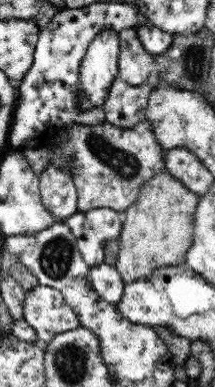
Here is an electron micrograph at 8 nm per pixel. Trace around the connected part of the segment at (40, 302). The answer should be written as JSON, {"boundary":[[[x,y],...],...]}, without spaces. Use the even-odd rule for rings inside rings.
{"boundary":[[[37,285],[34,289],[24,292],[23,299],[19,297],[19,300],[22,304],[22,319],[34,328],[37,333],[36,342],[40,346],[48,344],[57,334],[80,327],[80,321],[64,295],[50,286]]]}

